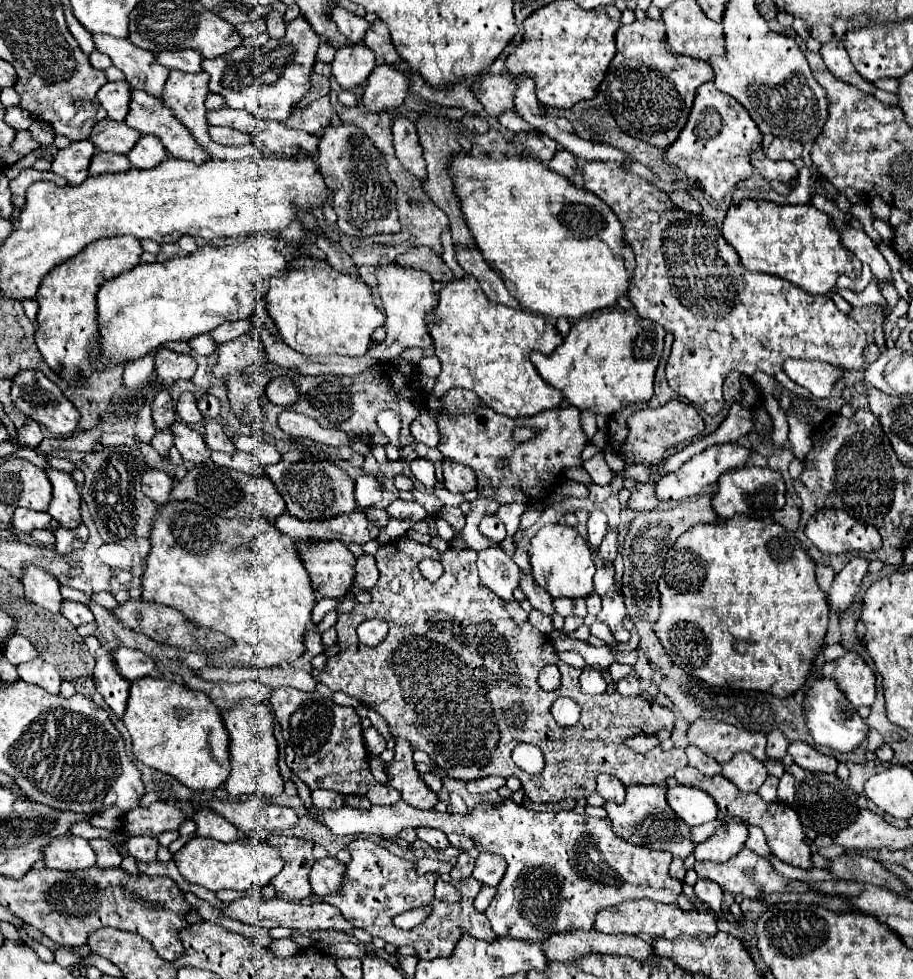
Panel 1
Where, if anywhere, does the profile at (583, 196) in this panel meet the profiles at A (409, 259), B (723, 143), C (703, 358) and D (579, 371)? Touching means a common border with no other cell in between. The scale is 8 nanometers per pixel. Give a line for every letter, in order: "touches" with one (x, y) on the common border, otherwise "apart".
A: apart
B: apart
C: touches (622, 232)
D: touches (583, 316)

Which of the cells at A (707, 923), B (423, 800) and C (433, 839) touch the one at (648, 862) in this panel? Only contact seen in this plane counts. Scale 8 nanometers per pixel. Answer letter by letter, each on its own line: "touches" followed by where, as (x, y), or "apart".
A: touches (629, 900)
B: touches (415, 806)
C: touches (433, 828)

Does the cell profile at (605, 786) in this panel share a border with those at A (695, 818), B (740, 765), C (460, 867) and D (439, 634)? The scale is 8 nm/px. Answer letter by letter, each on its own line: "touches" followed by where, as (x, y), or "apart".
A: apart
B: apart
C: apart
D: touches (611, 775)

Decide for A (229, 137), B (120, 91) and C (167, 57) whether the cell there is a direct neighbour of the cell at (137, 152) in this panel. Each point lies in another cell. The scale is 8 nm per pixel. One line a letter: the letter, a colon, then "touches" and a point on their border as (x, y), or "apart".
A: apart
B: apart
C: apart

